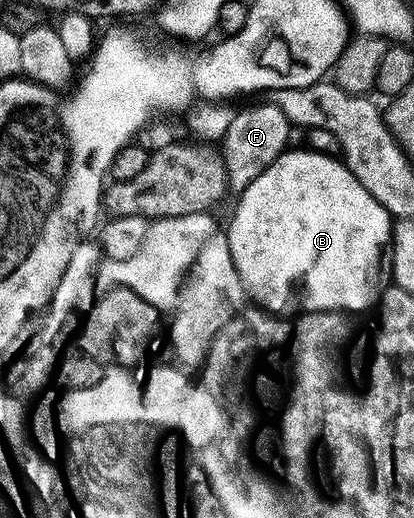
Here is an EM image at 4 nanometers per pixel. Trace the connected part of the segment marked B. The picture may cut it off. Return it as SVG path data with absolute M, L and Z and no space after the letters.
M293 149L286 152L277 162L272 163L250 188L246 188L239 195L240 207L236 210L236 219L232 227L227 227L228 247L232 253L232 259L236 265L236 271L240 274L240 283L243 284L247 297L252 298L257 307L267 310L268 313L277 316L300 316L306 314L339 314L341 312L353 316L364 316L372 305L375 307L381 301L380 285L384 282L384 274L380 271L380 257L393 245L394 219L372 196L363 184L348 171L343 161L335 158L327 158L324 154L317 154L311 149Z

